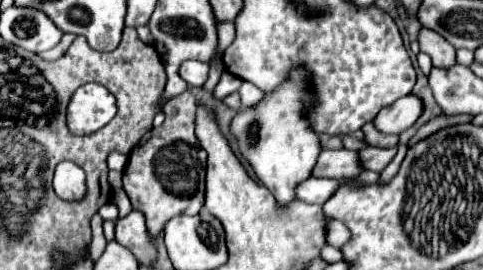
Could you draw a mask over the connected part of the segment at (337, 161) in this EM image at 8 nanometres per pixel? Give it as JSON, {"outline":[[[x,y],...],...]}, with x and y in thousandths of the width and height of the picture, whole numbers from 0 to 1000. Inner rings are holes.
{"outline":[[[698,552],[698,559],[665,559],[660,567],[648,648],[710,663],[710,656],[739,656],[747,633],[752,633],[752,604],[747,604],[743,559]]]}

